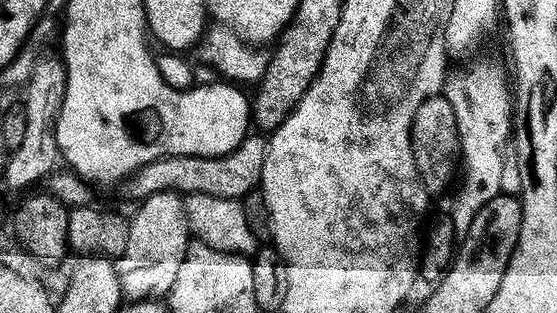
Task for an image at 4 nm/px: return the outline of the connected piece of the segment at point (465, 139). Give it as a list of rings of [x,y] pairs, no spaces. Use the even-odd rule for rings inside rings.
[[[478,64],[472,71],[453,72],[444,82],[442,95],[454,107],[455,122],[460,136],[462,173],[460,190],[452,201],[450,222],[457,234],[463,235],[474,223],[474,215],[490,203],[490,199],[501,196],[501,172],[503,151],[514,133],[514,103],[511,90],[506,89],[506,77],[496,65]]]

